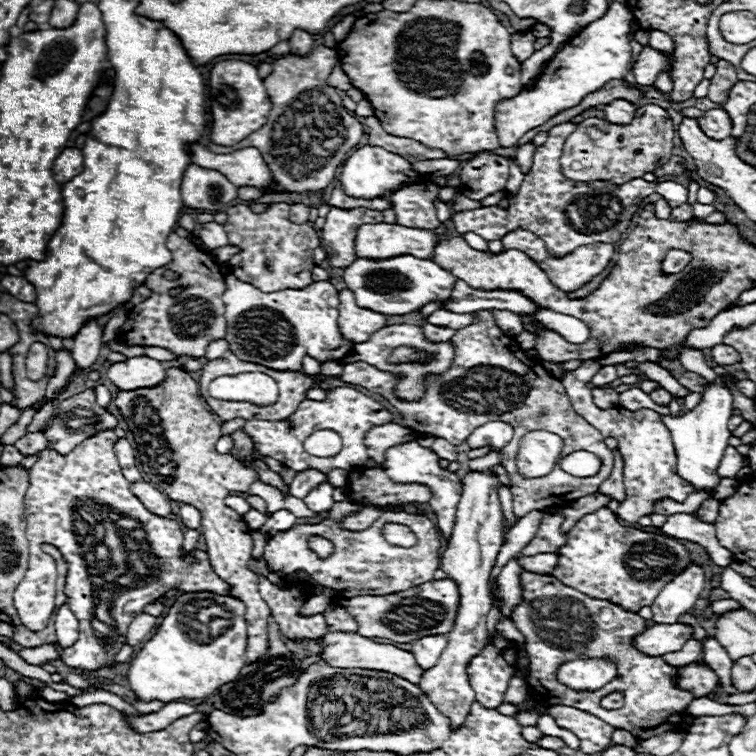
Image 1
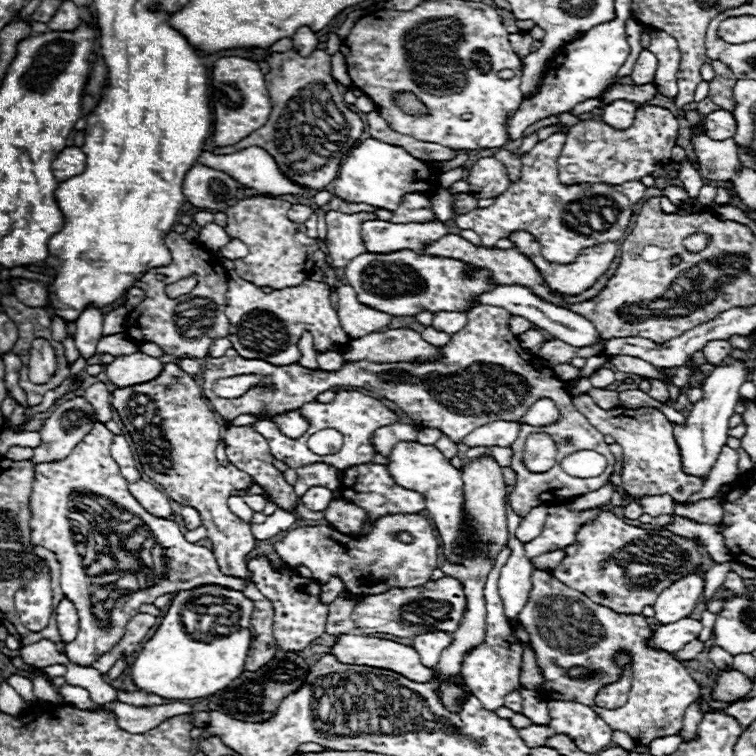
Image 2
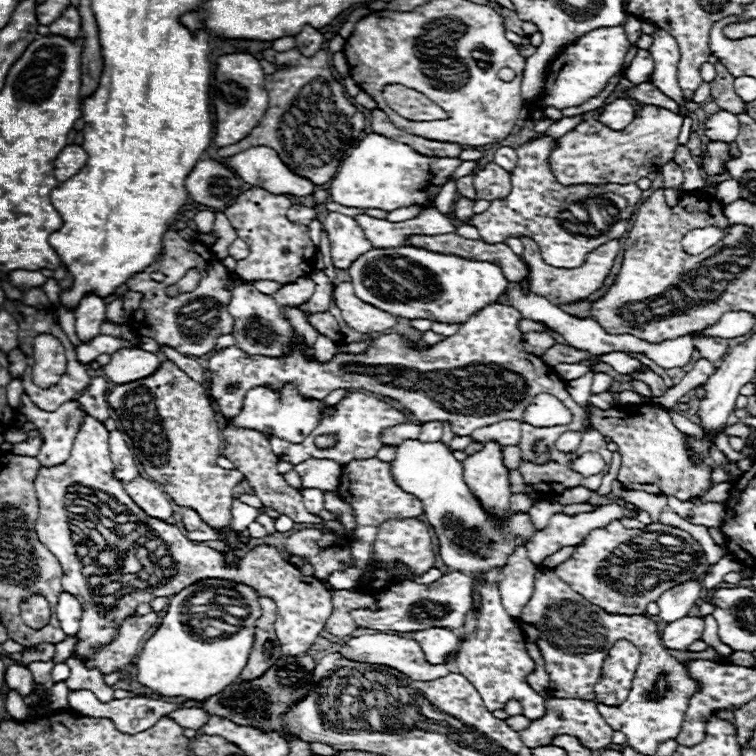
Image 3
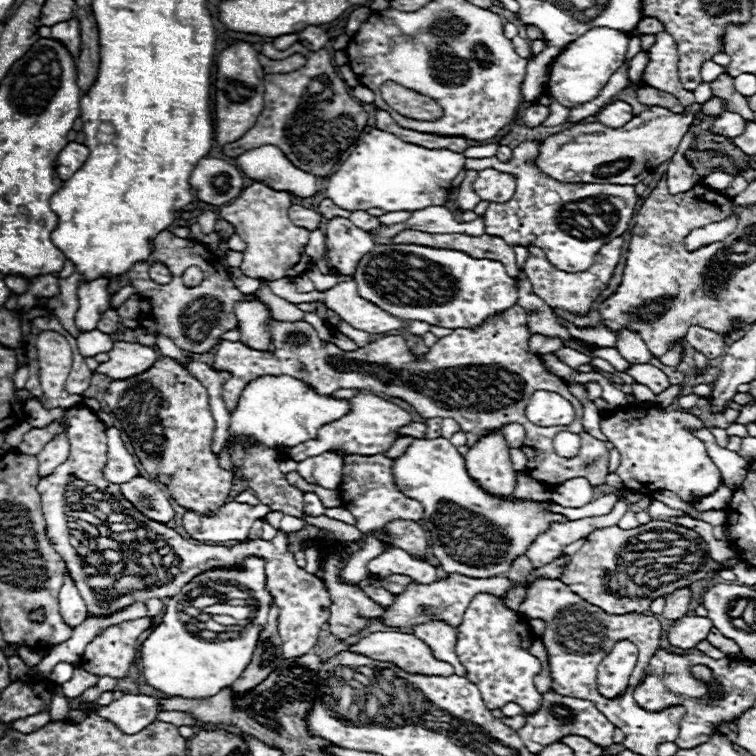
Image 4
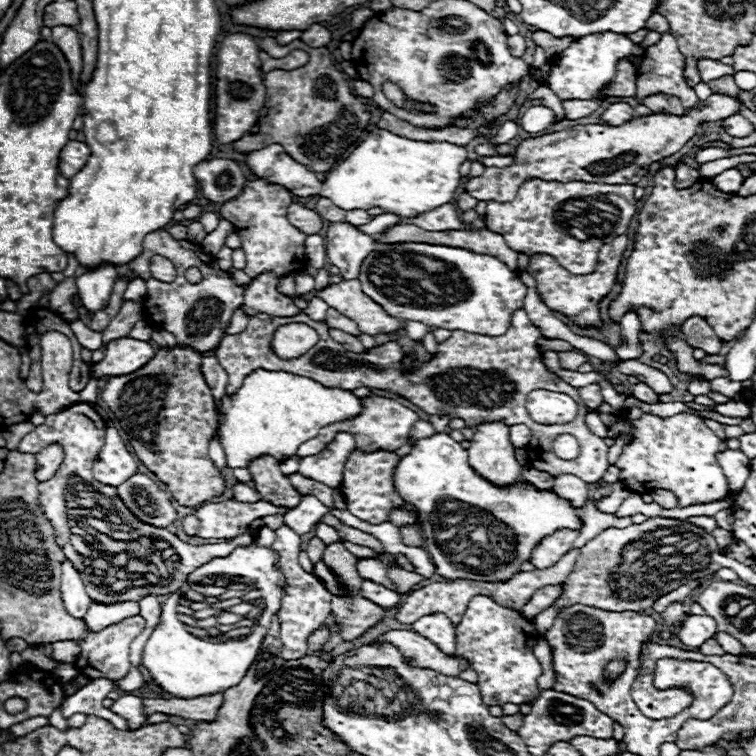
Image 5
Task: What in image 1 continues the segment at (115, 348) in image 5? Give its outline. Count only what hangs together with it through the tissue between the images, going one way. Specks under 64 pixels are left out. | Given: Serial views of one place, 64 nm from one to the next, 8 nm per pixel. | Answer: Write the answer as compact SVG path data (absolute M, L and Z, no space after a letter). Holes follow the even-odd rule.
M134 356L134 358L126 358L124 362L110 364L106 374L112 380L112 384L116 384L120 390L154 386L166 378L166 370L162 362L148 356Z

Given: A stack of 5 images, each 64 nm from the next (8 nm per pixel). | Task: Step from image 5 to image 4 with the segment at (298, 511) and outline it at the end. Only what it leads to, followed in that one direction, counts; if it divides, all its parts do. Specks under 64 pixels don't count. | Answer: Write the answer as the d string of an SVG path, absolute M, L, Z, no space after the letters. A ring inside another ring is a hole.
M312 492L304 494L304 514L308 514L308 516L322 516L324 510L326 508L322 506L322 502L320 502L320 498L316 494L312 494ZM284 516L282 518L282 522L280 522L280 530L284 530L284 532L298 532L298 530L302 530L306 526L306 520L302 520L302 518L296 518L296 516Z

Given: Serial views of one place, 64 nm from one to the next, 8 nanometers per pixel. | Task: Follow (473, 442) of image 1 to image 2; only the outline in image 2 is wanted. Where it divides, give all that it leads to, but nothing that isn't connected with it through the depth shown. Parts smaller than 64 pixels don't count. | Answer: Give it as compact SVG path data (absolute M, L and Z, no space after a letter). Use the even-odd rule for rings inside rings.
M496 420L496 422L476 428L472 434L468 434L462 440L462 444L466 446L512 446L518 438L518 430L520 430L518 422Z

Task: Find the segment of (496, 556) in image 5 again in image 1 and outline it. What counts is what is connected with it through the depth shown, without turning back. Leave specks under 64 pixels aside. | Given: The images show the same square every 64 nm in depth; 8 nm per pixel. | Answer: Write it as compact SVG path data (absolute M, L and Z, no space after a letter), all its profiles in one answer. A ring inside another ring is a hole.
M416 440L398 444L398 446L392 446L392 448L386 452L386 460L384 460L382 466L384 466L386 474L388 474L394 482L398 482L398 484L424 484L424 486L430 486L432 498L430 498L428 504L430 504L430 508L432 508L432 514L436 516L436 526L440 528L442 536L444 536L446 542L448 542L450 536L452 536L454 520L456 520L456 506L458 506L460 494L462 494L462 484L460 484L458 474L440 468L440 456L434 454L430 448L420 446Z

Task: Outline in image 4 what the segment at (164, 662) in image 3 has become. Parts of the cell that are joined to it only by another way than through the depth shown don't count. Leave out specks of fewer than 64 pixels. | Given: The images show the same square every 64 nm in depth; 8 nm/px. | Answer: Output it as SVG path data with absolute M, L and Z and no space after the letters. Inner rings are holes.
M250 556L242 560L242 568L234 566L234 568L218 568L218 570L206 570L206 574L198 574L198 578L194 578L190 582L190 586L198 586L210 580L238 580L240 586L246 586L258 600L258 616L246 626L246 630L234 638L234 640L218 640L218 642L210 642L199 638L198 635L192 633L192 627L178 618L180 612L180 604L184 600L184 596L188 594L186 590L180 592L178 596L168 598L166 602L166 612L160 620L160 624L156 626L156 630L150 634L150 638L142 644L140 650L140 666L142 666L142 674L146 678L146 682L154 688L158 688L160 692L168 694L168 696L182 696L182 698L208 698L218 694L222 688L228 688L232 682L236 682L242 672L246 670L246 666L250 664L250 658L256 650L256 640L260 636L260 630L266 624L266 616L270 610L270 604L274 602L274 598L270 596L270 592L266 590L266 574L264 574L264 560Z

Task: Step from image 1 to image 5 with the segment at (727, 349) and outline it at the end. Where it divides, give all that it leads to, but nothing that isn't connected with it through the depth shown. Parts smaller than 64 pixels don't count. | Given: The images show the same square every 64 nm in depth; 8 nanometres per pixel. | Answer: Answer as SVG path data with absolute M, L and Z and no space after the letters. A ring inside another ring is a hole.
M688 318L682 328L682 338L690 342L692 348L702 348L708 354L716 354L722 348L722 340L714 334L712 326L704 318Z

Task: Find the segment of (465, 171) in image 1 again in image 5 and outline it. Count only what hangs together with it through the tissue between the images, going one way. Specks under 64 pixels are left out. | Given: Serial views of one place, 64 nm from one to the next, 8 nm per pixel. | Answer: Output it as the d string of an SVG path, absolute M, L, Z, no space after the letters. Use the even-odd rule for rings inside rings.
M712 94L704 104L692 108L686 116L672 116L672 114L650 114L636 120L630 120L622 126L602 126L602 124L586 124L574 126L564 132L546 134L540 138L526 138L522 140L514 154L514 162L508 168L486 168L482 176L470 178L464 184L464 190L476 200L496 200L496 202L512 202L522 182L530 178L542 180L556 180L556 182L640 182L648 166L656 160L672 156L686 142L696 134L698 124L702 122L716 122L740 112L740 100L726 96L726 94Z

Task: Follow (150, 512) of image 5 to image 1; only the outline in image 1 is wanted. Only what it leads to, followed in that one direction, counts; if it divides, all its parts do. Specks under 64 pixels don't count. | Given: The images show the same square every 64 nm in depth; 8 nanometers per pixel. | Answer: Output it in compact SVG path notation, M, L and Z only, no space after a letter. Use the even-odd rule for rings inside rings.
M144 480L134 482L134 484L130 484L130 490L146 506L146 510L150 510L158 516L170 514L170 498L166 498L166 494L162 494L150 482L144 482Z

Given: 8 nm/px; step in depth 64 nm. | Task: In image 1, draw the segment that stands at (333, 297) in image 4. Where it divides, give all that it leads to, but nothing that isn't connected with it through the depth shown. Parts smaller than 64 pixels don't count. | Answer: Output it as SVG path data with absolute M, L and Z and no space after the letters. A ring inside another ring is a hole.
M344 288L340 290L340 316L338 316L338 326L344 338L356 342L366 342L372 332L380 330L386 326L386 316L378 314L368 308L356 306L354 294Z

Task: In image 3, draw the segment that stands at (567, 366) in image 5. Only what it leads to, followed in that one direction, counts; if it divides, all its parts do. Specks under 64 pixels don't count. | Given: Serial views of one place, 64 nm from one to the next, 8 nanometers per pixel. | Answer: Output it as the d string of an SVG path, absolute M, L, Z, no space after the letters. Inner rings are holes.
M556 344L552 346L546 354L542 354L542 360L550 366L556 364L578 364L582 360L588 360L590 354L586 350L576 350L572 346L564 346L564 344Z

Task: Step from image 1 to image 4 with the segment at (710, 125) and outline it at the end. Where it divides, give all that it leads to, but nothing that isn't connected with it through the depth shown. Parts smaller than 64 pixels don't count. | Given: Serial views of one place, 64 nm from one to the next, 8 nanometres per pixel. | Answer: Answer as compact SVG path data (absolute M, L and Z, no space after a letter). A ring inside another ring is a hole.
M724 112L722 116L716 118L716 122L712 126L712 132L722 134L726 138L736 138L744 130L746 130L746 120L740 114L734 114L734 112Z

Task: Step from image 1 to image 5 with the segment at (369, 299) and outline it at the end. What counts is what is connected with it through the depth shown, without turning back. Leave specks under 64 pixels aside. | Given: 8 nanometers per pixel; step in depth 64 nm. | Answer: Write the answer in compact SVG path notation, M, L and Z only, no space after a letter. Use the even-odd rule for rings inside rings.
M400 242L400 244L376 244L374 254L368 254L362 262L360 276L364 294L378 302L390 316L400 320L422 322L432 328L444 330L466 330L474 334L504 334L510 326L514 310L524 306L528 286L520 280L518 272L512 272L504 262L488 254L472 254L470 250L452 246L434 246L422 242Z

